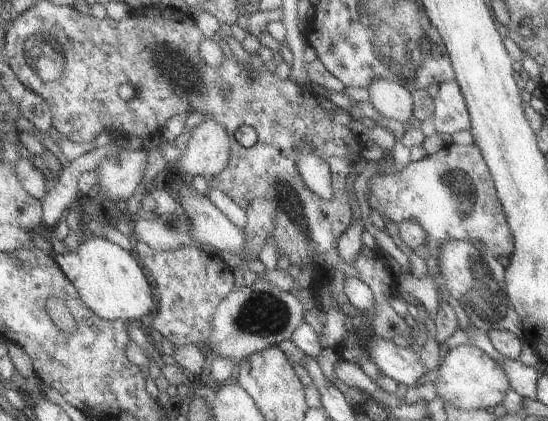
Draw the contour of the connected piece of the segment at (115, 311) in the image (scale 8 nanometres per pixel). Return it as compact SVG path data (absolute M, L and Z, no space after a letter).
M84 236L77 250L68 254L54 254L63 272L77 285L85 302L104 319L125 319L135 322L135 318L145 318L157 310L157 300L151 282L135 258L123 246L105 236Z

